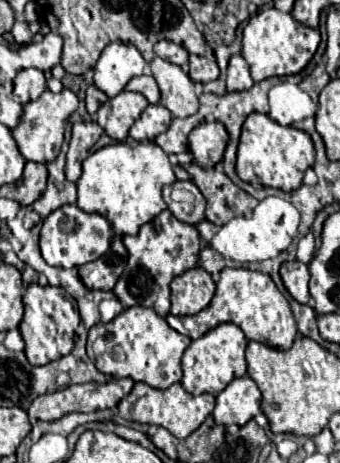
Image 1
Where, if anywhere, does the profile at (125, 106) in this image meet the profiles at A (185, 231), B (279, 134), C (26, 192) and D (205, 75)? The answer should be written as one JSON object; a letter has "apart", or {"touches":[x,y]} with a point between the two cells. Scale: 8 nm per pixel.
{"A":"apart","B":"apart","C":"apart","D":"apart"}

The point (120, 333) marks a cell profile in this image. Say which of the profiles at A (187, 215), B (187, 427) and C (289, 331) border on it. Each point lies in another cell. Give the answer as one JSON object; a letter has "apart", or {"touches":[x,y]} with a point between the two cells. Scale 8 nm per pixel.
{"A":"apart","B":{"touches":[156,388]},"C":{"touches":[177,330]}}

